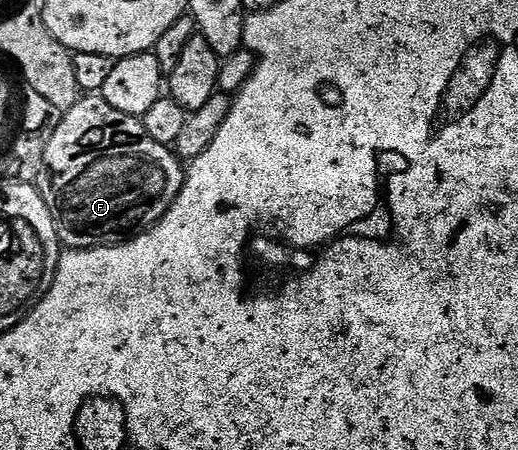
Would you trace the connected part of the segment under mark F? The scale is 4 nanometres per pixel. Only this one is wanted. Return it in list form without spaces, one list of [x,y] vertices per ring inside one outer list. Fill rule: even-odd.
[[[88,93],[80,98],[70,110],[61,114],[60,123],[42,148],[42,154],[38,159],[39,171],[40,179],[38,178],[38,186],[40,196],[42,197],[42,201],[46,201],[46,209],[52,211],[54,225],[56,226],[56,236],[60,238],[61,244],[65,248],[87,249],[90,247],[103,247],[105,245],[122,243],[126,239],[136,238],[143,231],[147,231],[149,227],[153,227],[170,209],[170,205],[174,205],[174,201],[184,184],[186,167],[181,160],[177,159],[176,152],[172,147],[167,147],[158,141],[154,141],[154,137],[150,137],[150,133],[146,133],[143,122],[137,116],[127,115],[118,109],[114,109],[114,105],[110,105],[99,94]]]

